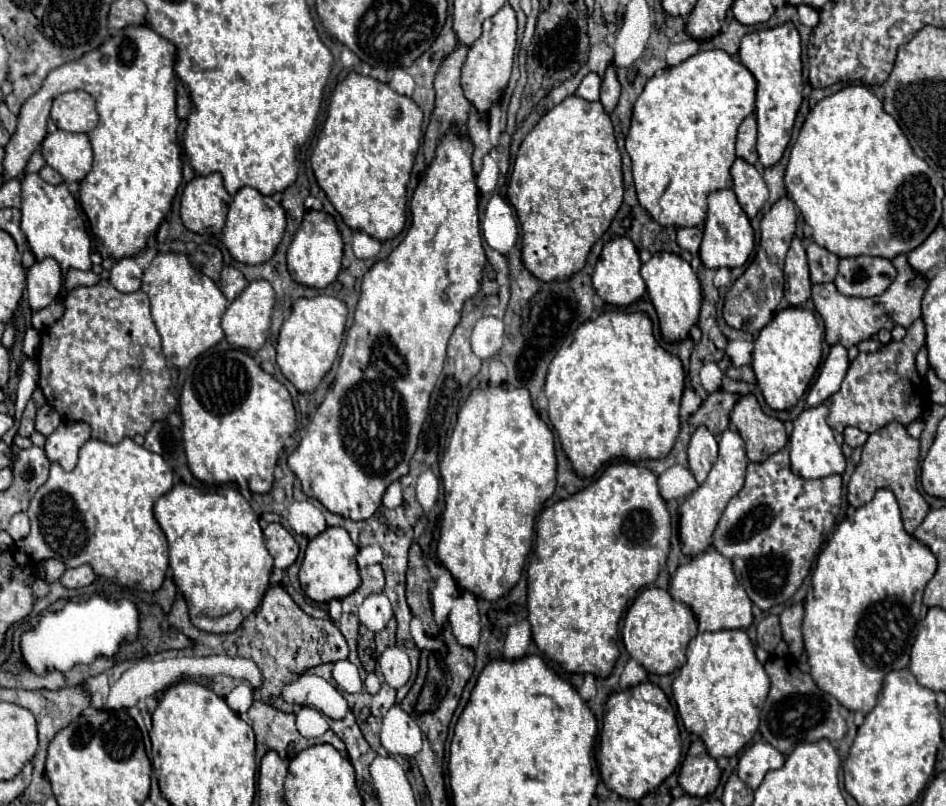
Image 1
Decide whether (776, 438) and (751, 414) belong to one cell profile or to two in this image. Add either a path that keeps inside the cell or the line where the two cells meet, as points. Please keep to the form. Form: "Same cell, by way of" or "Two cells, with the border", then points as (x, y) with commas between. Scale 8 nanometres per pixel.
Same cell, by way of (770, 440)

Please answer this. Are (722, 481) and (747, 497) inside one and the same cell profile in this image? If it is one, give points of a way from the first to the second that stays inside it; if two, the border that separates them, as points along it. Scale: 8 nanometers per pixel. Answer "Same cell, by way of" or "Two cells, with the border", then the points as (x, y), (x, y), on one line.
Two cells, with the border (712, 548), (716, 526), (718, 526), (718, 522), (728, 502), (742, 489), (749, 463)

